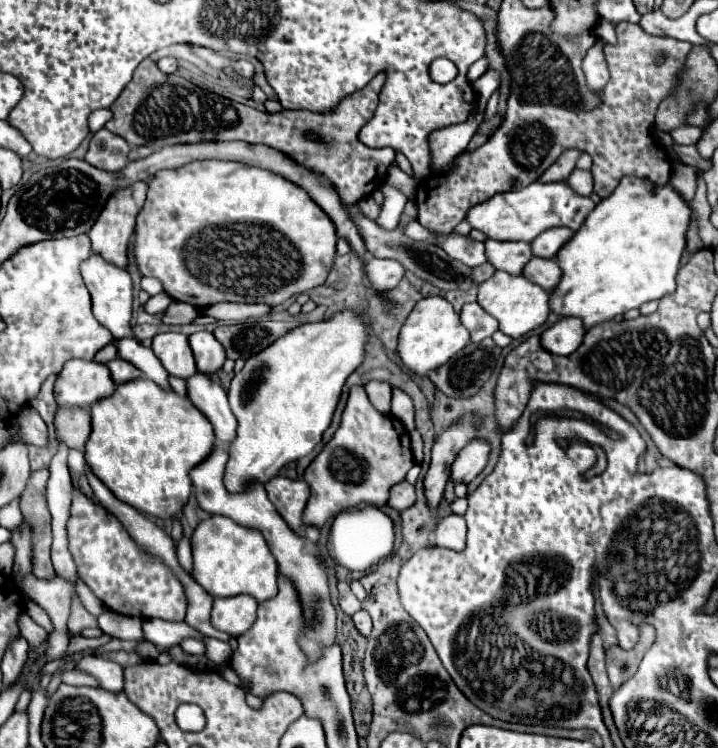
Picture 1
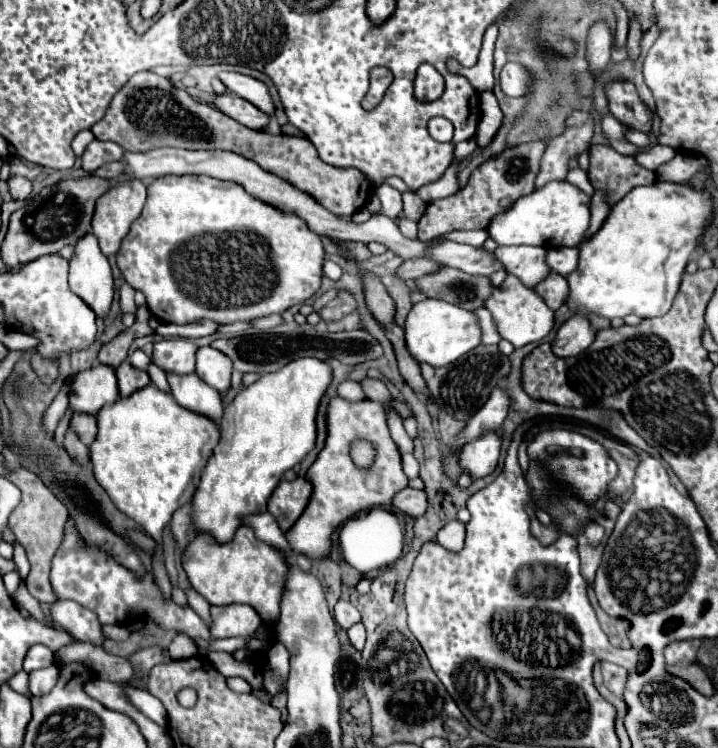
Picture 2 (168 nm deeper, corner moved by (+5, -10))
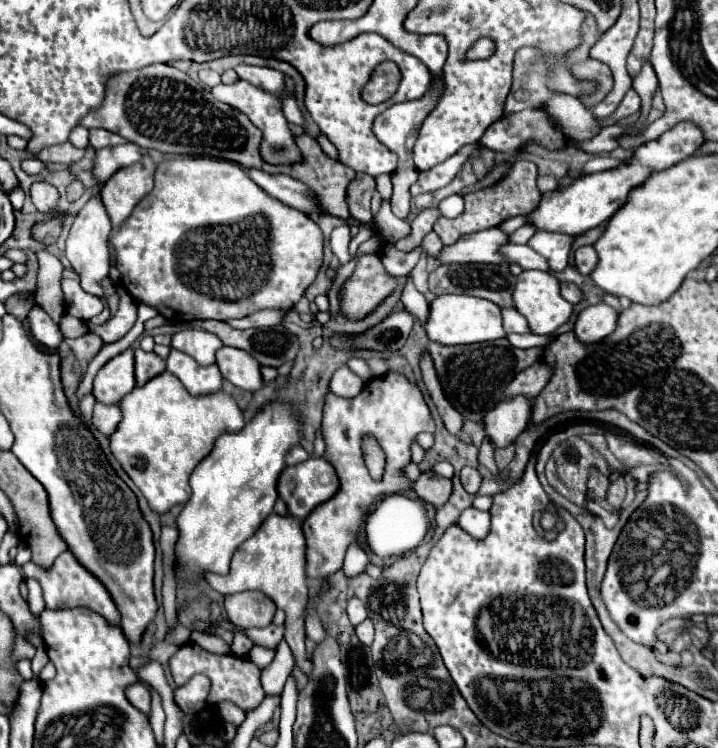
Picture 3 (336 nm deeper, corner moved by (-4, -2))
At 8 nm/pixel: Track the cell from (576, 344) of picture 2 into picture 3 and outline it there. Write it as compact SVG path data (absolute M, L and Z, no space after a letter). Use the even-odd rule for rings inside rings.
M597 303L583 309L575 323L575 335L581 343L597 343L611 335L617 327L619 313L607 303Z

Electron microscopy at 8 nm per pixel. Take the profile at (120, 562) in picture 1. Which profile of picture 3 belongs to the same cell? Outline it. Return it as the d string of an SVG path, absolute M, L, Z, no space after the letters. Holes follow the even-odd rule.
M71 551L61 553L55 563L47 569L37 567L33 563L23 565L23 573L27 579L33 578L39 581L41 589L43 589L43 599L45 599L45 607L47 609L73 609L73 607L87 607L95 613L99 613L103 619L107 619L107 623L117 625L119 623L119 611L111 599L111 595L107 593L107 589L103 587L103 583L93 577L87 569L81 567L81 563L73 557Z

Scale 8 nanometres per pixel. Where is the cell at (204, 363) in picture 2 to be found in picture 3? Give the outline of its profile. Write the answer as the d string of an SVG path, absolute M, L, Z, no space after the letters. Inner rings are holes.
M221 347L217 351L217 367L221 375L245 391L259 391L263 387L261 365L253 355L235 347Z

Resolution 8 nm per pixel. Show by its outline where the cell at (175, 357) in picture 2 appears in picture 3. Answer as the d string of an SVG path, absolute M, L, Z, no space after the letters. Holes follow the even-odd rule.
M189 327L189 329L183 329L173 335L171 347L185 351L201 365L213 365L215 353L217 353L217 349L223 347L223 343L221 343L221 339L217 339L217 335L213 335L209 331Z

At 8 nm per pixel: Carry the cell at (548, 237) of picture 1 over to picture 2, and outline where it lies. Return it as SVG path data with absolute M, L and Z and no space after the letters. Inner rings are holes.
M552 247L546 251L546 263L554 273L568 275L578 265L578 249L576 247Z

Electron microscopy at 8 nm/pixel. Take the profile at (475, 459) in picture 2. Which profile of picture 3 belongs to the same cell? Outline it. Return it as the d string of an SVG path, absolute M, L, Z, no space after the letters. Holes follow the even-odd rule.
M525 395L507 397L485 415L485 433L497 447L511 445L519 433L527 429L533 411L533 401Z

